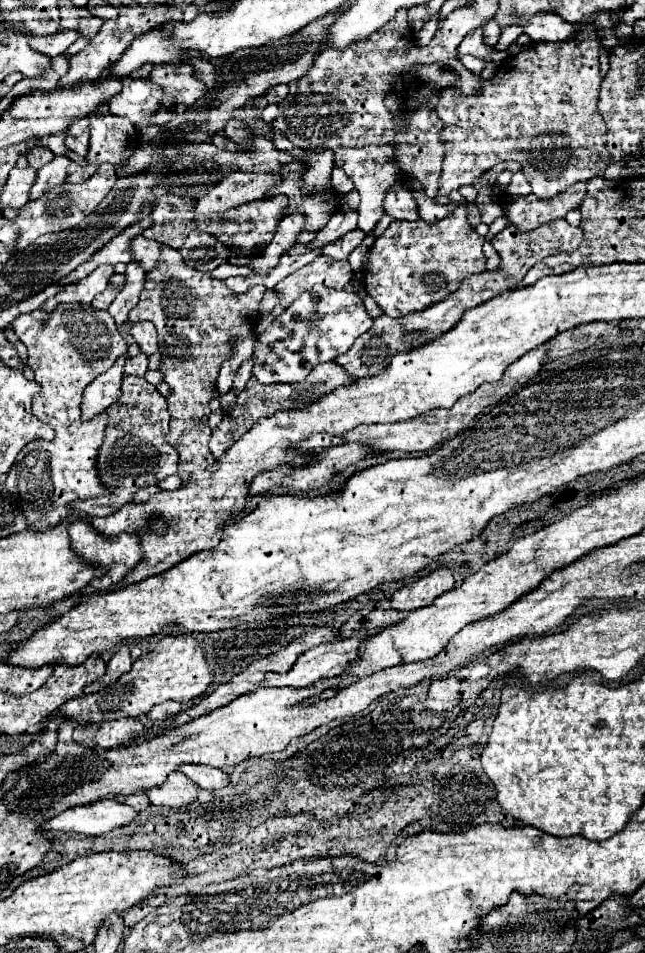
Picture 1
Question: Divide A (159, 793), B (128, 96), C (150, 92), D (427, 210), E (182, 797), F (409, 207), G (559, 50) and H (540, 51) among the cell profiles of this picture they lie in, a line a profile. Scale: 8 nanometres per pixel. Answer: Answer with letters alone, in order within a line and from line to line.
A E
B C
D
F
G H

